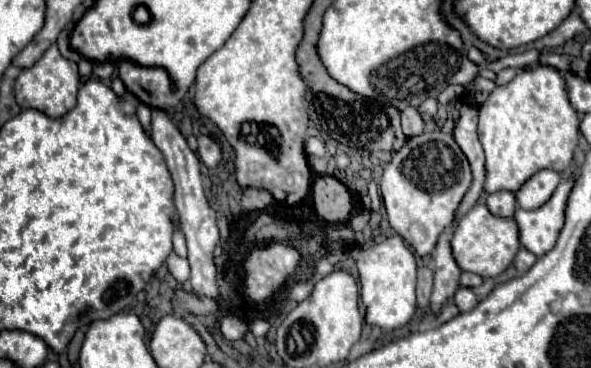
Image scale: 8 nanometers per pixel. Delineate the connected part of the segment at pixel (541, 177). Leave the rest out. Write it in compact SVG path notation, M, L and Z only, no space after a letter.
M540 170L516 192L518 206L524 208L524 210L540 208L544 202L548 202L548 198L552 196L552 192L556 190L558 184L560 184L560 174L558 172Z

